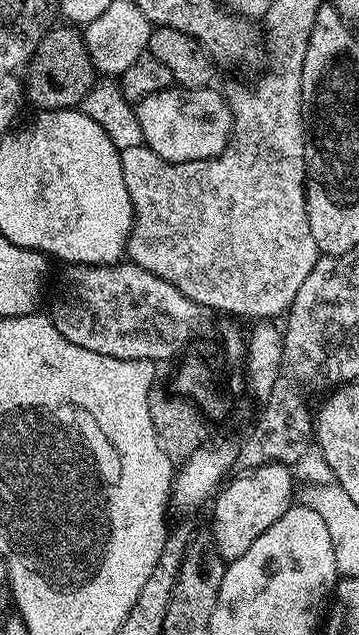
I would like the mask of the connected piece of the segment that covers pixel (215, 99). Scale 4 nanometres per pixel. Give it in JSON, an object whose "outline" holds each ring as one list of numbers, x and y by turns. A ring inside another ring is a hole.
{"outline":[[172,87,157,91,138,101,135,114,137,123,141,123,143,145,173,163,213,159,225,151,231,137,231,109,220,90]]}

